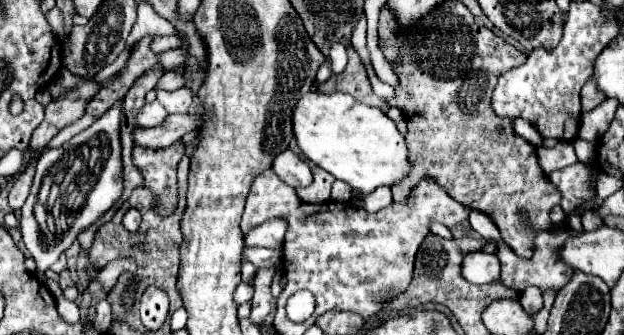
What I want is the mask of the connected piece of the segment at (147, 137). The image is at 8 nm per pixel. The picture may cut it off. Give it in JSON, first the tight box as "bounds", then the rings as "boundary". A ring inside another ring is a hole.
{"bounds":[131,114,199,148],"boundary":[[[169,114],[163,124],[155,128],[135,128],[131,138],[137,146],[167,148],[183,138],[183,134],[199,128],[199,114]]]}

